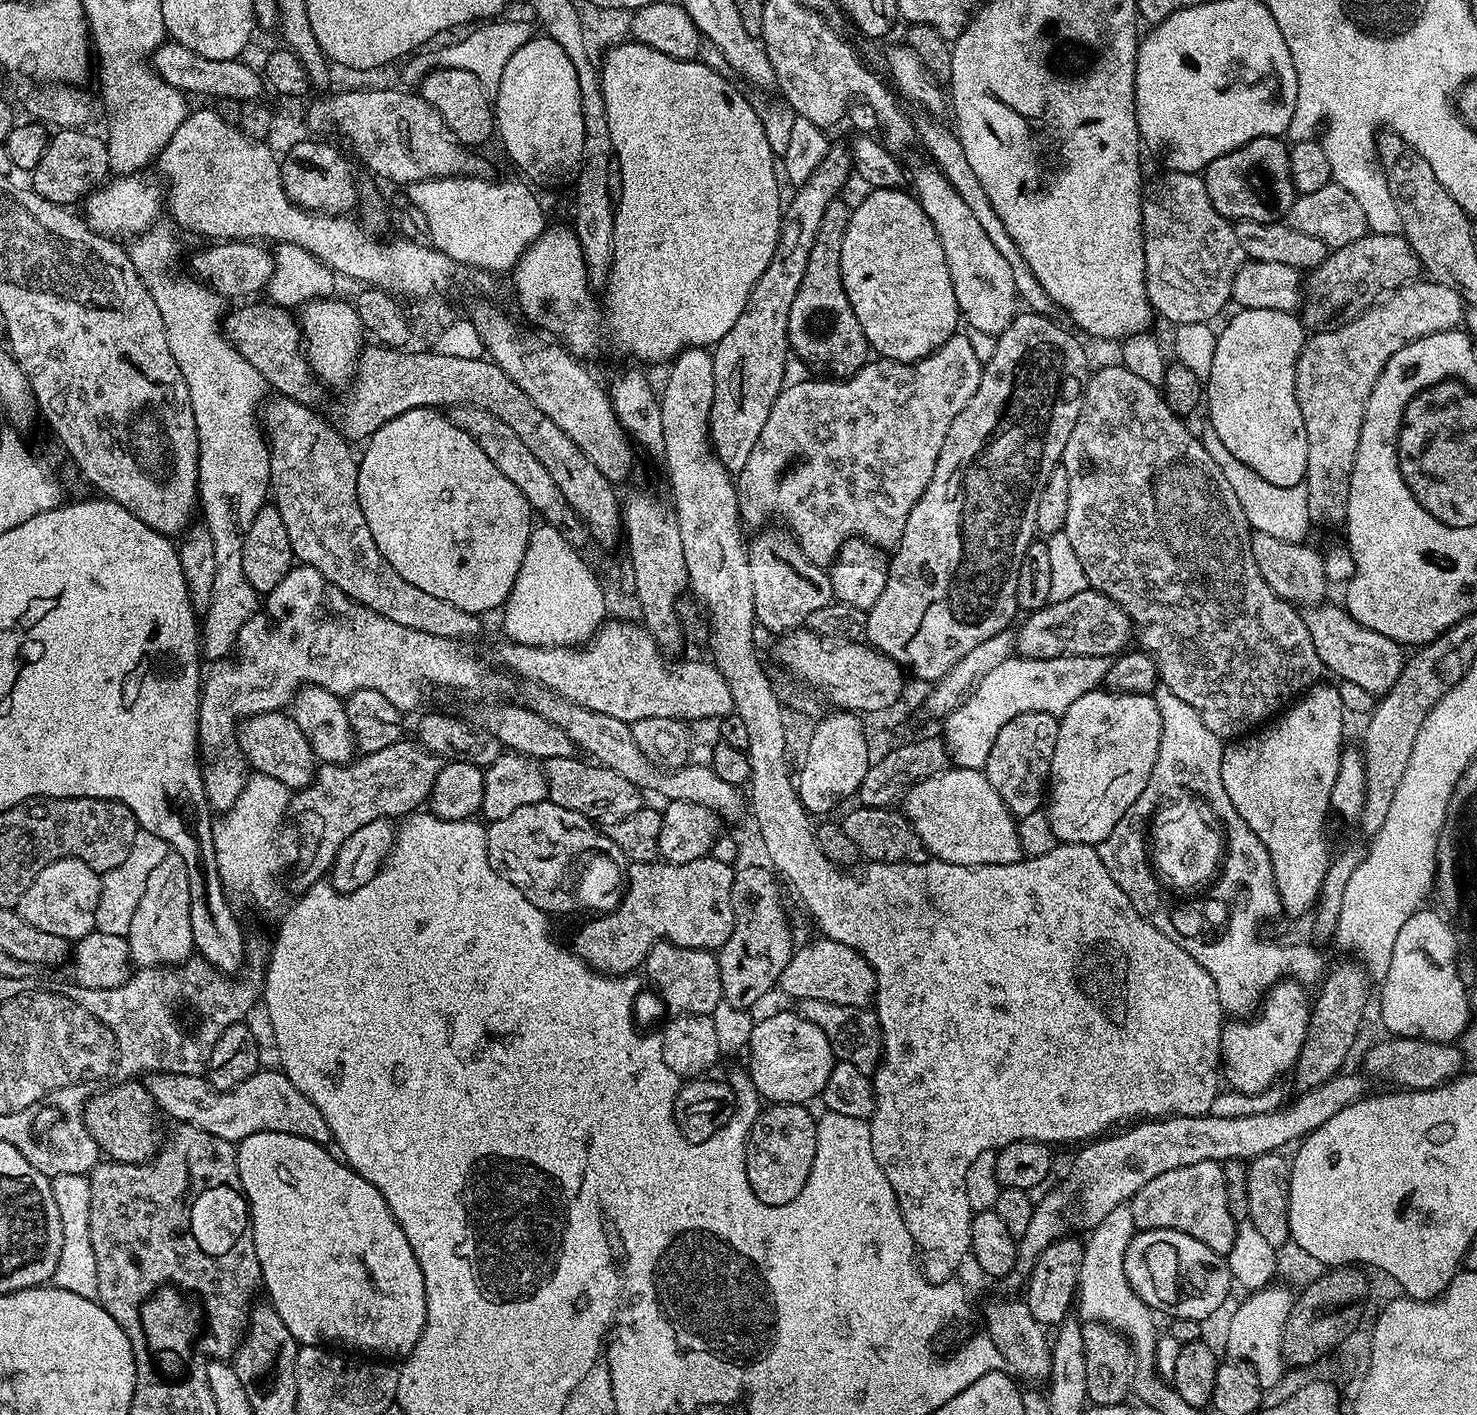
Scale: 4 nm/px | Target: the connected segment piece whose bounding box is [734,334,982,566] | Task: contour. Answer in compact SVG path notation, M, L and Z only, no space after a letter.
M952 335L949 340L942 342L942 346L938 346L938 350L934 350L915 364L872 358L859 371L847 378L800 380L797 384L789 383L781 388L774 406L770 406L770 418L766 418L766 426L762 426L762 434L758 434L758 442L754 442L754 450L750 450L750 458L746 458L746 466L734 480L741 521L747 527L749 524L752 530L760 530L776 522L781 516L788 523L787 531L800 545L805 559L815 566L831 565L842 545L853 538L868 540L881 550L895 549L902 538L902 530L906 530L906 518L910 518L910 510L914 510L914 502L922 498L930 478L934 478L934 466L938 462L942 442L946 442L946 434L950 434L950 422L954 422L954 418L958 418L958 414L966 410L966 402L970 402L970 398L974 398L974 390L978 390L982 361L978 358L978 354L974 354L971 335L960 335Z

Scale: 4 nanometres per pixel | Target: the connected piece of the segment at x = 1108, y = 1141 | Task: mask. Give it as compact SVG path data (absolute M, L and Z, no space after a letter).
M1341 1074L1330 1078L1330 1082L1322 1086L1303 1091L1293 1104L1277 1112L1252 1112L1249 1116L1209 1114L1152 1118L1127 1127L1130 1129L1126 1132L1117 1131L1085 1143L1081 1147L1084 1149L1073 1158L1068 1177L1057 1188L1050 1189L1041 1200L1035 1201L1030 1226L1018 1240L1019 1271L1024 1274L1031 1272L1042 1250L1055 1240L1065 1239L1071 1228L1091 1230L1100 1227L1102 1218L1106 1218L1110 1210L1132 1201L1134 1194L1138 1194L1150 1178L1158 1178L1158 1174L1166 1170L1178 1170L1178 1166L1194 1166L1194 1162L1211 1160L1247 1162L1267 1152L1280 1152L1287 1144L1295 1145L1318 1130L1322 1122L1330 1122L1338 1110L1365 1095L1365 1077L1360 1076Z

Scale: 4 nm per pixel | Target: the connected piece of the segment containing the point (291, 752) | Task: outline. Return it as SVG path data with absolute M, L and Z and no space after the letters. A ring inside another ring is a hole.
M287 711L249 716L238 729L238 739L244 759L253 773L278 778L278 782L290 790L307 788L308 783L316 777L318 761L314 750L310 750L306 734L298 730L298 722L294 722Z

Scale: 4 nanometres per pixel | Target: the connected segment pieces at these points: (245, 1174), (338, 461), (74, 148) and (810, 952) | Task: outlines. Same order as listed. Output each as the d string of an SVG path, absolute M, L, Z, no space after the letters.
M259 1132L250 1134L250 1138L239 1141L236 1150L238 1178L242 1182L244 1196L248 1199L248 1210L252 1214L252 1237L254 1250L258 1254L260 1263L263 1291L265 1293L268 1291L267 1299L272 1308L278 1314L278 1318L286 1322L286 1330L294 1334L297 1344L301 1346L306 1344L336 1345L355 1350L360 1354L379 1354L384 1358L406 1357L414 1350L426 1322L426 1286L422 1278L422 1270L418 1266L418 1258L414 1258L414 1250L410 1250L410 1242L406 1242L406 1234L402 1226L398 1226L390 1206L386 1206L386 1198L382 1198L382 1194L378 1194L378 1190L370 1186L370 1182L366 1182L366 1178L362 1178L356 1169L348 1167L343 1159L335 1155L332 1157L328 1151L329 1149L323 1144L315 1144L306 1138L298 1138L294 1134L281 1132Z
M277 395L275 399L268 408L268 428L266 424L266 443L270 449L270 488L274 493L276 509L282 514L282 522L286 522L286 534L290 534L293 557L300 564L309 564L318 570L318 574L334 582L334 586L338 586L338 590L345 592L351 600L382 614L382 618L390 618L390 622L398 622L398 626L422 630L426 634L457 642L463 641L463 636L478 635L481 617L477 613L458 610L458 606L442 598L425 596L410 586L410 582L402 579L394 566L386 562L386 558L382 558L382 550L378 550L378 542L374 542L374 534L370 534L370 526L366 526L366 514L362 514L362 506L358 502L360 465L354 452L352 456L348 449L349 441L325 417L324 421L315 412L315 407L299 404L282 395Z
M61 128L59 130L53 131L51 133L50 139L48 141L48 145L46 146L46 154L42 154L42 158L38 162L38 166L34 169L31 169L30 176L32 176L32 184L30 183L31 191L38 193L42 198L46 198L50 202L54 202L55 204L62 204L65 206L75 205L75 200L79 201L81 198L87 197L89 193L93 190L101 187L109 179L110 173L108 173L108 160L110 164L110 148L107 143L104 144L99 140L98 137L95 136L92 132L84 132L88 130L81 130L80 128Z
M820 938L817 941L817 944L797 947L793 951L786 970L782 970L780 975L779 991L793 996L793 1001L796 1002L817 1000L855 1008L871 1005L876 995L876 976L863 956L856 949L842 946L833 940Z

